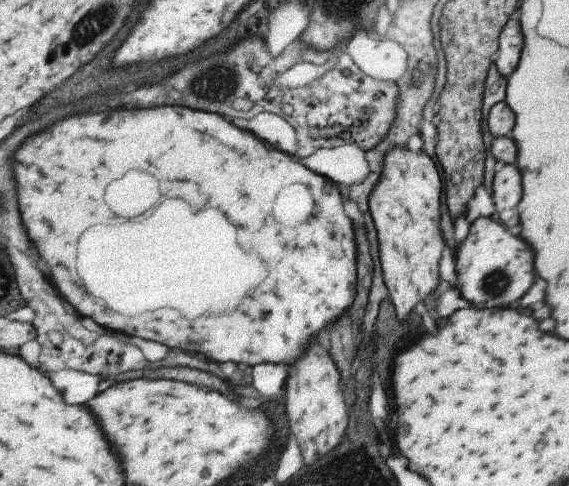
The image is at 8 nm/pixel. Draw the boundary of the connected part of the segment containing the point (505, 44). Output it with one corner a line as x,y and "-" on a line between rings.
510,18
502,28
498,49
493,59
497,72
503,78
507,78
515,70
522,48
523,36
519,22
515,18

